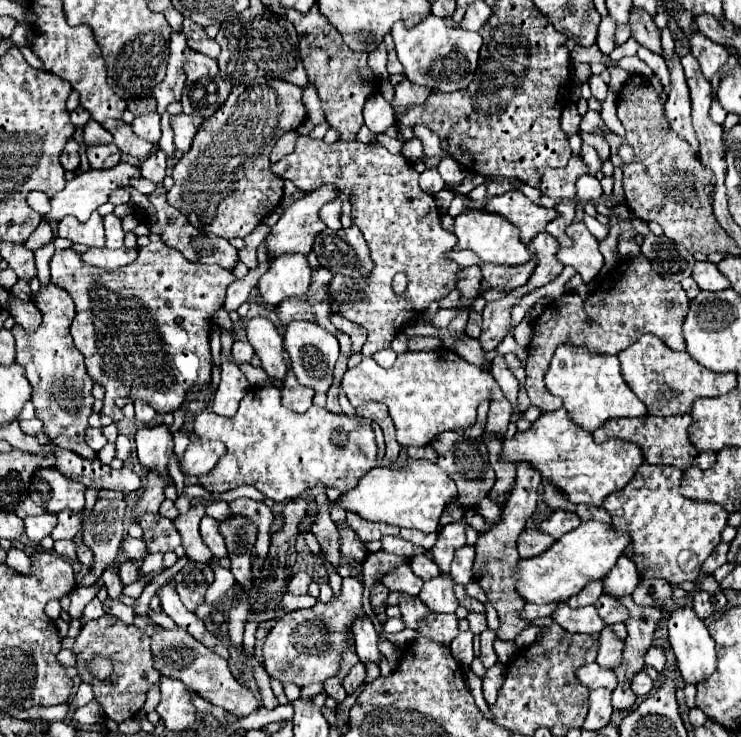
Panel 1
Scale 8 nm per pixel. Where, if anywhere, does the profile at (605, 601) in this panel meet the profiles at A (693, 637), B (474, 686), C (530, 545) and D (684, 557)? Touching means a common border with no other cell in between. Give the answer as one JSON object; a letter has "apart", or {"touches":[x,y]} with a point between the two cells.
{"A":"apart","B":"apart","C":"apart","D":"apart"}

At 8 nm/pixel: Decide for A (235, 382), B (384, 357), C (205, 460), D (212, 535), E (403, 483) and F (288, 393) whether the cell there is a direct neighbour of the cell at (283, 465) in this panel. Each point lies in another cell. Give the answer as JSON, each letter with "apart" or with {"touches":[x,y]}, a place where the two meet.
{"A":{"touches":[236,408]},"B":"apart","C":{"touches":[218,458]},"D":"apart","E":{"touches":[358,482]},"F":{"touches":[290,408]}}

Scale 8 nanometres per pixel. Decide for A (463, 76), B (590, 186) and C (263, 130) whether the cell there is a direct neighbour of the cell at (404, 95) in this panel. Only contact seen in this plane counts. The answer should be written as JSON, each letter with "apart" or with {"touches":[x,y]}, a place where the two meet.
{"A":{"touches":[418,84]},"B":"apart","C":"apart"}

